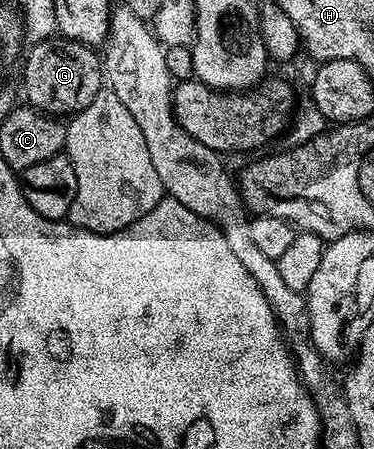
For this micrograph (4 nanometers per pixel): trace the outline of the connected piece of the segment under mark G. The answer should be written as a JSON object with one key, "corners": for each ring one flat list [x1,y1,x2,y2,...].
{"corners":[[64,39,38,41,32,48,30,53,28,50,24,54,25,74,21,77,25,84,25,97,29,100,26,102,32,108,65,119,74,113,82,113,91,99,102,92,103,61,96,48]]}

